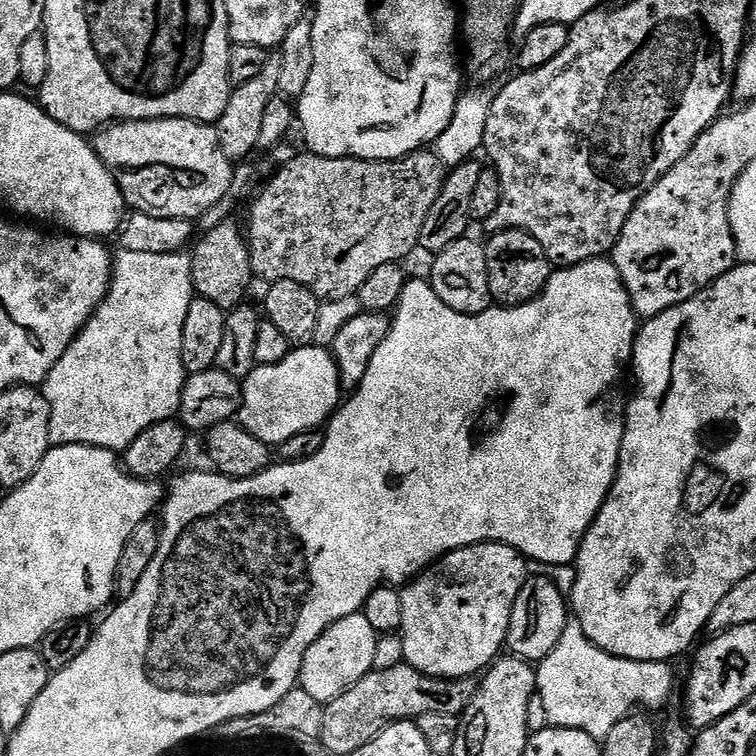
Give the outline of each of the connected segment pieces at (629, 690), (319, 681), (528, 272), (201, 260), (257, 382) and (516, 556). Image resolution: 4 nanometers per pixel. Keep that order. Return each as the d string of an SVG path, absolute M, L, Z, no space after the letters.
M569 619L566 630L562 630L562 638L544 660L539 661L536 668L536 690L542 696L546 706L546 718L554 728L569 728L582 730L590 734L595 740L604 741L606 734L622 722L622 718L633 715L636 706L644 706L654 710L662 707L674 688L673 665L667 661L654 663L638 662L612 656L598 646L594 646L586 638L586 632L576 619Z
M363 611L334 622L334 626L326 629L318 642L314 642L310 650L306 650L300 667L299 687L304 688L306 694L310 694L310 698L314 698L319 704L325 705L338 698L346 690L350 690L354 682L362 679L367 672L373 671L377 639L378 634L374 626L366 622Z
M517 228L493 232L483 241L486 254L486 278L490 280L490 294L500 306L530 302L552 277L554 266L546 258L546 250L529 232Z
M235 219L223 220L214 230L204 232L201 240L195 241L196 249L191 249L192 286L196 296L214 302L214 306L225 310L240 307L245 303L248 287L254 281L252 263L248 253L245 233L234 222Z
M300 346L289 351L282 362L261 364L244 377L238 420L254 438L278 446L294 434L327 425L341 403L340 375L331 351L327 347Z
M487 542L447 552L436 563L428 565L419 576L403 585L400 592L402 622L398 635L404 647L404 663L423 676L438 680L457 680L483 673L505 647L514 602L529 575L529 561L518 550Z

